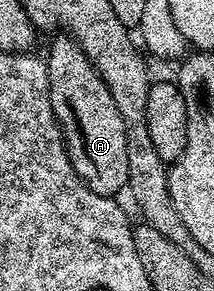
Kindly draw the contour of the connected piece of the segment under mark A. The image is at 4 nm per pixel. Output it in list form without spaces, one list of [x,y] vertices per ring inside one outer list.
[[[58,34],[50,44],[50,53],[45,53],[44,59],[48,70],[48,82],[50,83],[50,101],[52,110],[58,119],[58,125],[62,128],[62,140],[66,143],[66,153],[72,162],[74,172],[84,181],[90,189],[101,196],[117,197],[118,191],[128,185],[128,142],[126,141],[126,127],[124,118],[120,118],[120,110],[116,110],[116,101],[104,86],[96,66],[80,50],[80,46],[71,36]]]

